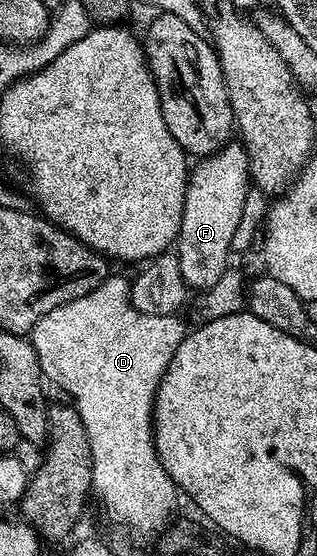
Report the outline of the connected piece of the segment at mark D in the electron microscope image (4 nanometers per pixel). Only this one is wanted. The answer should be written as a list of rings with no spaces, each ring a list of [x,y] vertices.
[[[108,276],[100,286],[93,288],[93,292],[89,292],[77,300],[69,300],[69,304],[61,304],[57,308],[53,308],[53,312],[41,316],[41,320],[37,320],[37,324],[29,332],[29,341],[37,352],[37,360],[39,361],[42,377],[48,383],[56,382],[65,393],[71,394],[72,399],[70,398],[70,401],[81,416],[81,424],[85,424],[85,432],[89,436],[89,448],[93,456],[91,489],[94,497],[99,497],[99,502],[103,505],[104,512],[113,521],[120,522],[123,526],[132,526],[135,530],[144,530],[147,534],[156,533],[155,535],[158,535],[167,529],[172,521],[171,509],[175,506],[175,494],[177,495],[175,481],[165,472],[165,468],[159,459],[159,454],[155,450],[153,415],[155,413],[155,393],[159,387],[159,382],[165,376],[165,372],[169,368],[169,364],[185,336],[185,329],[183,330],[181,319],[182,317],[174,314],[146,314],[145,312],[137,312],[137,308],[133,308],[131,303],[131,282],[128,279]]]

